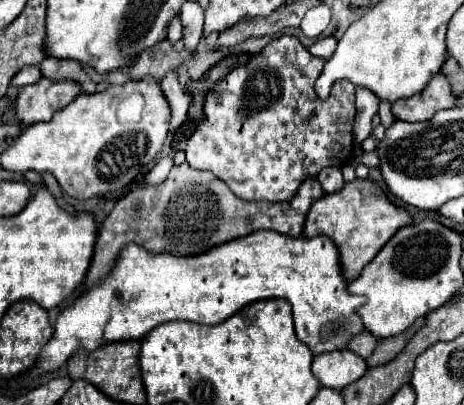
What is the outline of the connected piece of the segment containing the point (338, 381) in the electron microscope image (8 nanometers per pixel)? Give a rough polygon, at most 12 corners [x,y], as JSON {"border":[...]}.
{"border":[[348,350],[312,360],[320,386],[344,388],[356,382],[366,362]]}

